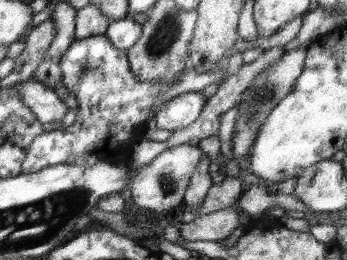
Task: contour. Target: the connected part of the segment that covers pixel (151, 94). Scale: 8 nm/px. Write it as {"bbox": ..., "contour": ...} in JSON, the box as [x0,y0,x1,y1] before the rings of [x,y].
{"bbox":[22,36,181,173],"contour":[[[104,36],[87,37],[87,39],[76,39],[67,53],[61,57],[59,67],[62,73],[63,85],[75,95],[79,104],[76,122],[64,129],[53,129],[36,137],[32,141],[28,154],[22,164],[22,173],[33,173],[49,166],[61,165],[88,165],[91,167],[100,161],[111,163],[122,163],[129,166],[130,147],[133,143],[144,137],[144,128],[153,119],[153,106],[157,103],[158,96],[165,93],[175,83],[179,83],[181,75],[172,80],[164,82],[137,81],[133,75],[128,62],[126,51],[121,51],[111,44]]]}

